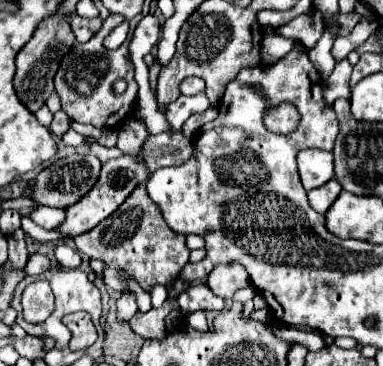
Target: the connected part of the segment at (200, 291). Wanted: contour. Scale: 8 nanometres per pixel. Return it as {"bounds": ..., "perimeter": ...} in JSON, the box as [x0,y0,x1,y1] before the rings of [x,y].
{"bounds":[179,283,225,315],"perimeter":[[[197,283],[197,285],[191,285],[187,291],[183,291],[179,297],[179,307],[181,311],[187,315],[187,313],[193,313],[193,311],[199,311],[199,309],[217,309],[221,311],[225,301],[217,295],[213,295],[213,291],[209,291],[209,287],[205,283]]]}

